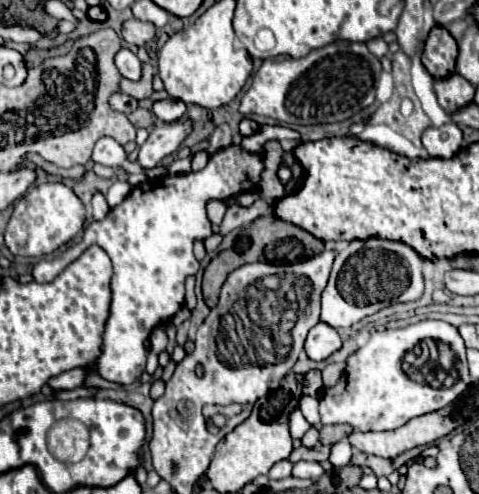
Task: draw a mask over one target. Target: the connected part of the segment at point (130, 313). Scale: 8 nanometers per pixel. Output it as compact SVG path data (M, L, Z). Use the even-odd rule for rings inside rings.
M228 146L224 150L218 150L210 156L208 164L200 172L190 174L178 174L178 176L164 176L164 178L152 178L144 184L138 184L132 188L132 192L124 198L122 204L112 208L102 222L90 222L84 230L84 238L70 246L62 256L54 260L40 260L32 276L36 282L52 282L70 262L74 262L86 248L92 244L98 244L104 248L114 264L114 276L112 276L112 306L110 306L110 318L106 322L104 342L102 342L102 356L96 362L96 370L102 378L118 382L122 386L132 384L140 378L146 366L146 348L144 340L150 336L150 332L172 318L184 304L184 280L198 272L200 264L194 258L192 244L194 240L204 240L212 234L212 228L208 224L206 216L206 204L208 200L230 200L246 190L256 190L260 184L260 174L264 170L264 162L260 154L250 154L242 146Z

